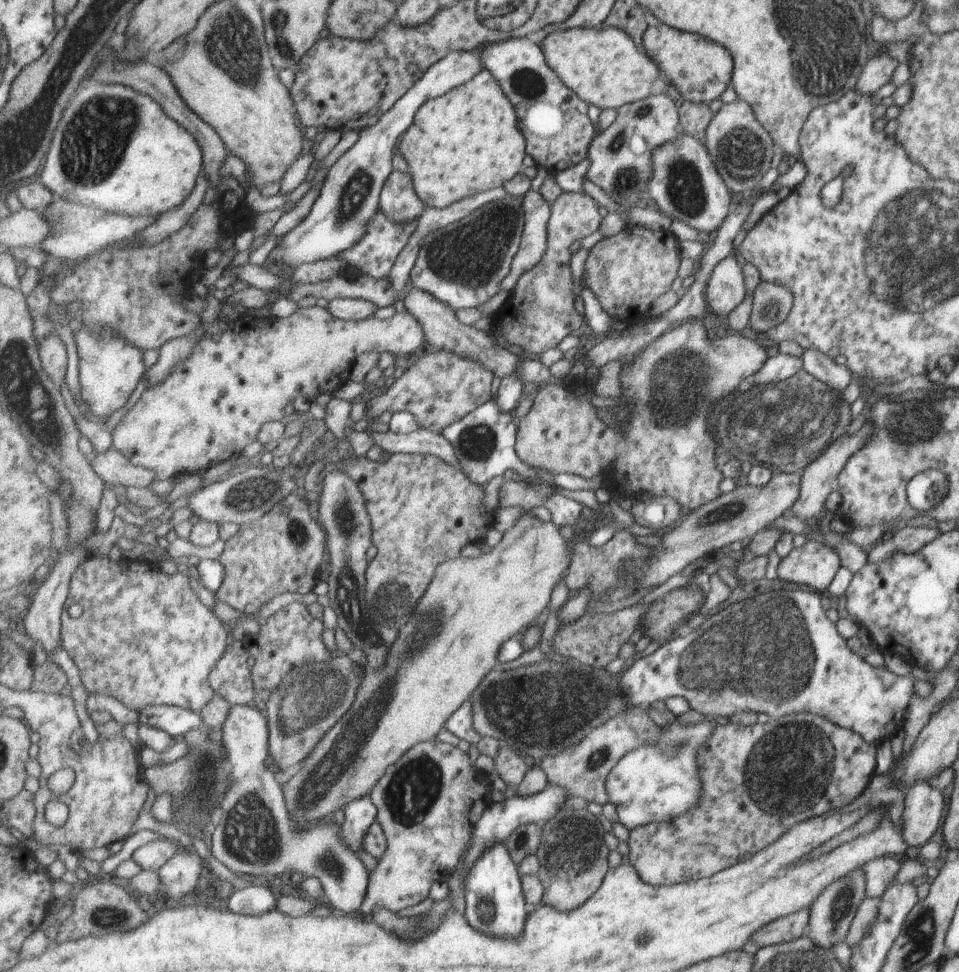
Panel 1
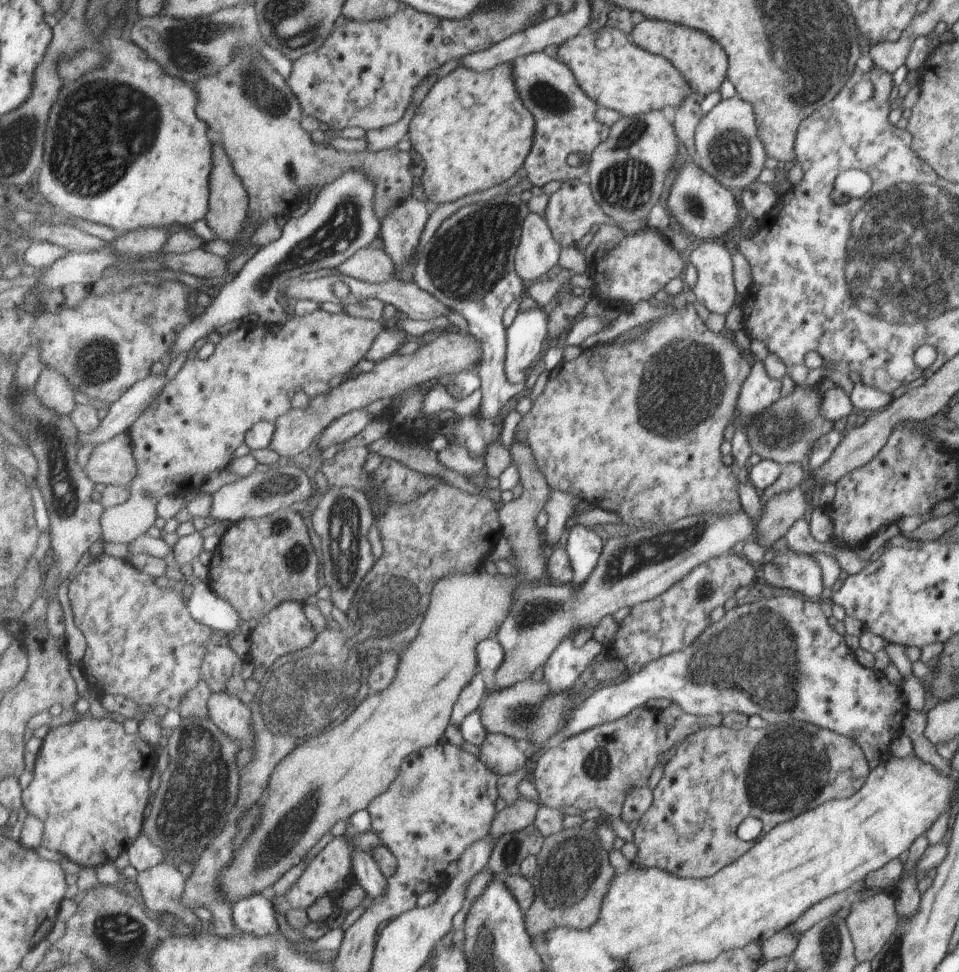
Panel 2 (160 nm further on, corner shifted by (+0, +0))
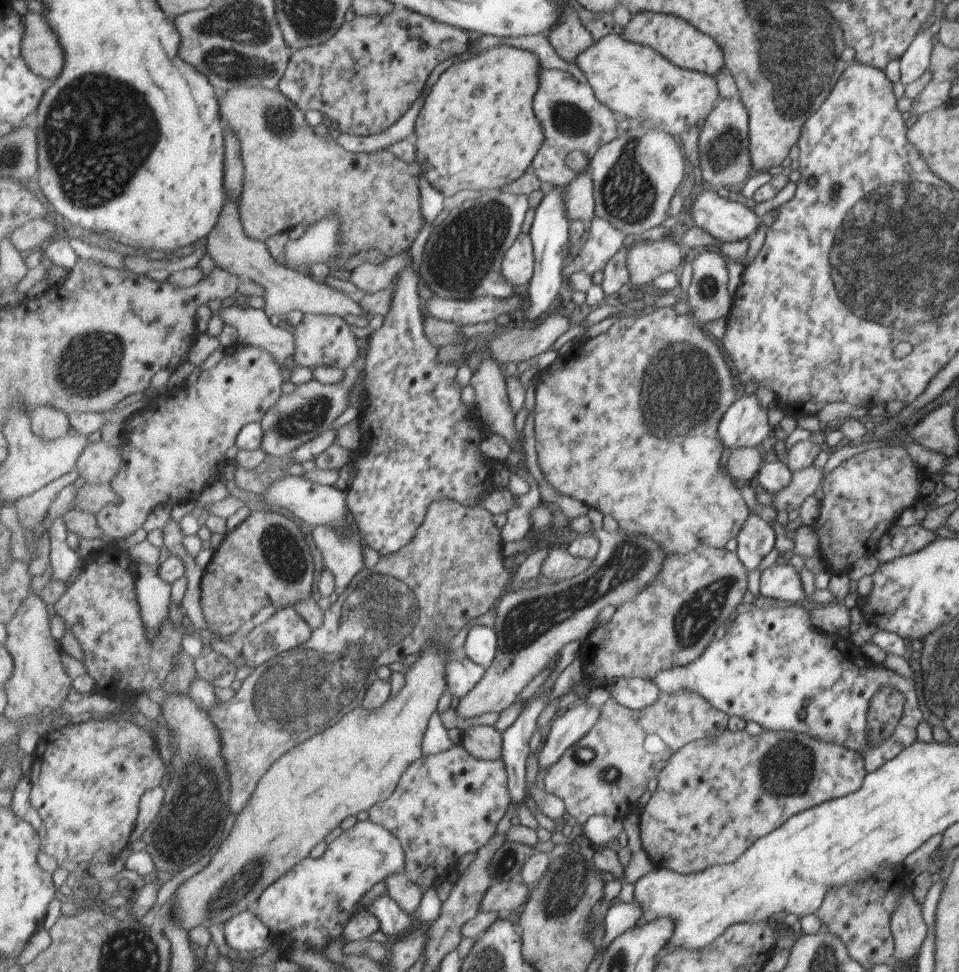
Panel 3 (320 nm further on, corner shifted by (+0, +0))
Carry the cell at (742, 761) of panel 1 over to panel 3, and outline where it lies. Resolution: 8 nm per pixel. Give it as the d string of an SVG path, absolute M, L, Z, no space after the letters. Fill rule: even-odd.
M723 730L720 734L714 736L708 736L702 740L693 740L686 746L679 748L674 755L671 756L669 763L666 765L664 772L657 776L657 788L650 800L645 804L645 807L639 811L639 838L641 840L642 850L648 856L650 862L658 869L670 869L677 873L691 873L699 872L703 868L709 868L709 866L719 866L721 864L731 864L736 859L739 859L747 848L752 847L759 839L769 834L769 832L775 831L775 828L786 823L785 820L801 810L807 810L811 806L817 806L825 800L831 800L831 798L837 798L837 796L845 796L845 794L851 794L858 790L863 780L867 777L866 765L862 762L862 755L858 752L851 751L842 747L829 744L829 742L820 742L817 738L812 738L807 734L797 732L783 731L783 738L785 742L777 742L775 748L758 748L755 747L756 742L759 741L756 736L751 736L751 732L743 731L729 731ZM751 749L768 749L764 754L760 751L751 752Z

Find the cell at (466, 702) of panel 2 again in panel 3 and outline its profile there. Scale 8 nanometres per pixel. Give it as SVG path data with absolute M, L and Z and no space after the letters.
M464 651L453 653L447 664L449 664L449 668L447 668L449 691L459 701L463 700L486 674L486 669L475 664Z

